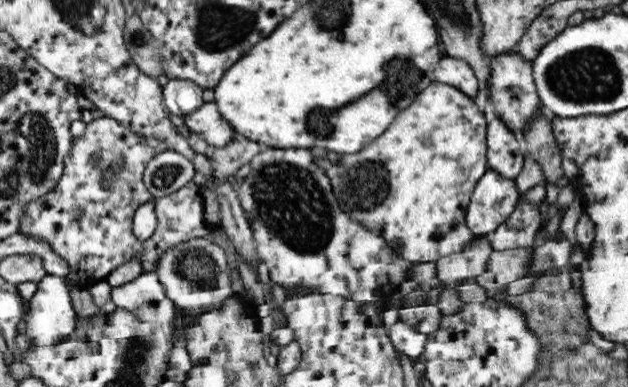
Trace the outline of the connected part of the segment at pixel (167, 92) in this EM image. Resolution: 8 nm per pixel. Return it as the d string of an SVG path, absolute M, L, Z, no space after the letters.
M169 78L168 81L162 87L162 95L169 114L185 119L206 103L203 101L205 89L193 81L177 78Z

